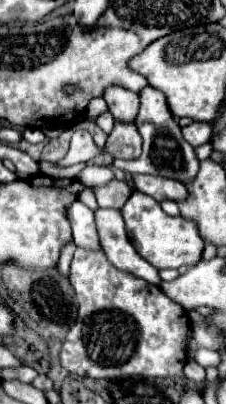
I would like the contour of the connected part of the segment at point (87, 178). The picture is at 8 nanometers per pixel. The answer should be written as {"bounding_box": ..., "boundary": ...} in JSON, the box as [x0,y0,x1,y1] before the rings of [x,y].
{"bounding_box":[78,166,114,186],"boundary":[[[86,166],[78,174],[78,180],[82,180],[86,186],[100,186],[100,184],[110,182],[112,178],[114,178],[114,174],[108,166]]]}

